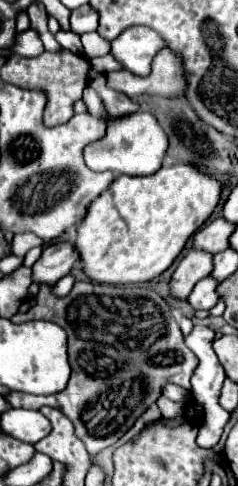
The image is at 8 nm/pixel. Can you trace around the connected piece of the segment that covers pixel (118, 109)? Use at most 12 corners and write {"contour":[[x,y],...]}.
{"contour":[[92,69],[90,85],[104,99],[110,115],[130,115],[138,109],[124,93],[106,87]]}

